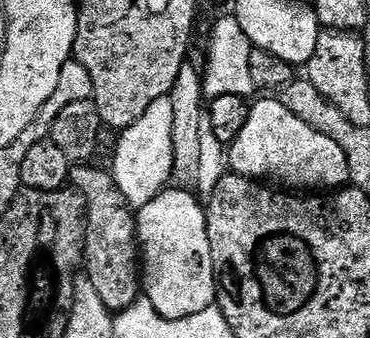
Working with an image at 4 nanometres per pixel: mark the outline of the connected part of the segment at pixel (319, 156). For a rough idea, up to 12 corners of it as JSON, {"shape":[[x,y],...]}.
{"shape":[[278,99],[249,108],[231,172],[292,191],[350,181],[346,151]]}

